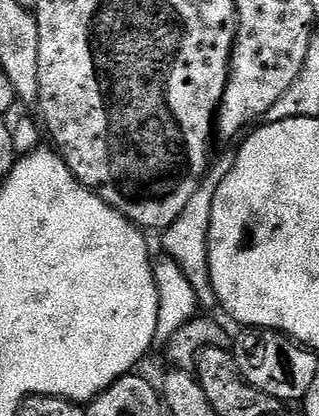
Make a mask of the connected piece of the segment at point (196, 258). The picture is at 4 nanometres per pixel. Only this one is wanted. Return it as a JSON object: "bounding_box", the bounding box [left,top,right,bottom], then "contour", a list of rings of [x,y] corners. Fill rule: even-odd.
{"bounding_box":[161,150,236,313],"contour":[[[223,150],[209,166],[207,176],[204,177],[193,198],[187,203],[185,210],[161,234],[162,245],[167,252],[165,254],[171,260],[178,262],[179,266],[182,267],[183,273],[190,279],[191,286],[194,287],[197,306],[206,313],[212,313],[212,310],[218,309],[220,305],[216,292],[213,289],[212,275],[209,272],[208,239],[210,219],[213,215],[214,197],[217,195],[218,187],[222,185],[222,179],[226,179],[230,175],[236,162],[235,150]],[[224,161],[228,161],[228,169],[220,169],[220,165],[224,165]]]}

